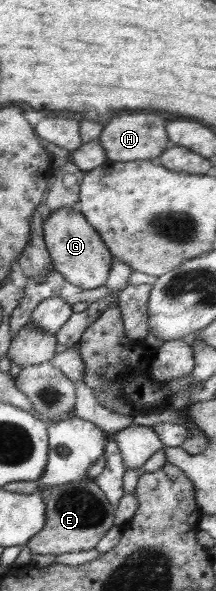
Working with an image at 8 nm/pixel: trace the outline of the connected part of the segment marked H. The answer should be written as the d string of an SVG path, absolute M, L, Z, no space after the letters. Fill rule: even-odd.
M149 110L141 113L120 112L112 114L110 120L104 125L99 138L107 160L125 162L149 159L156 161L158 156L170 146L166 123L161 116L151 114Z

